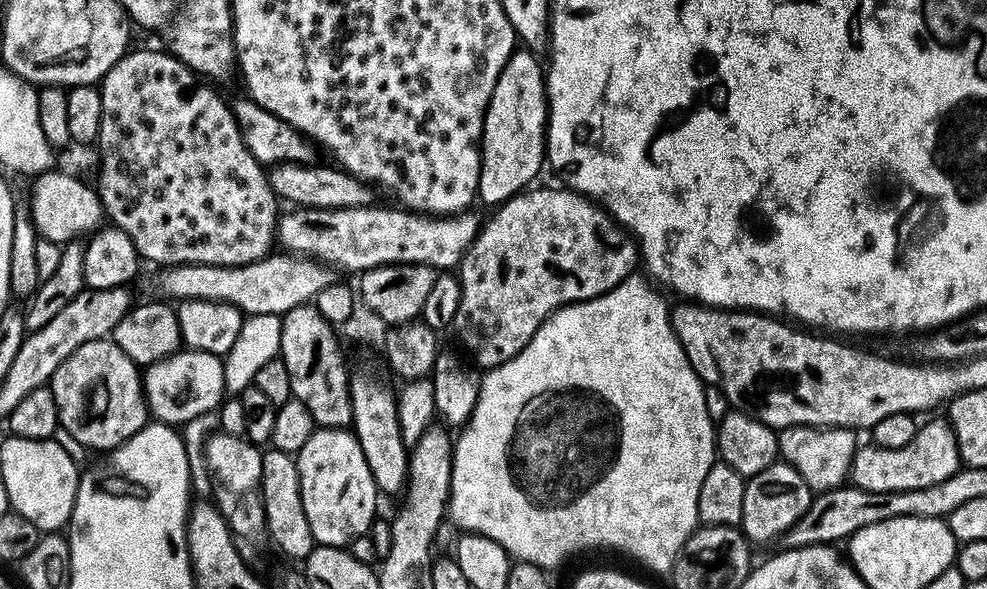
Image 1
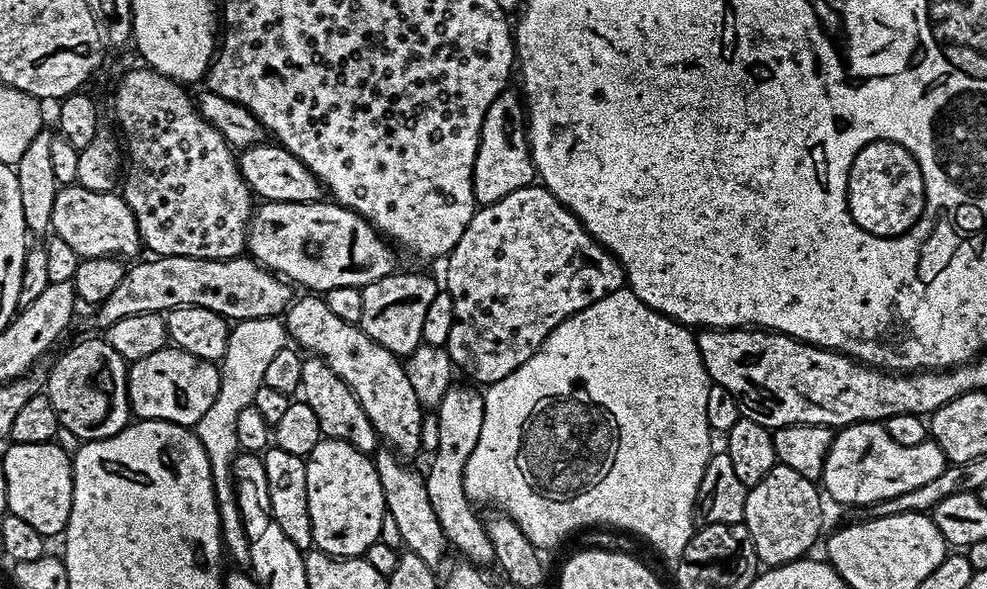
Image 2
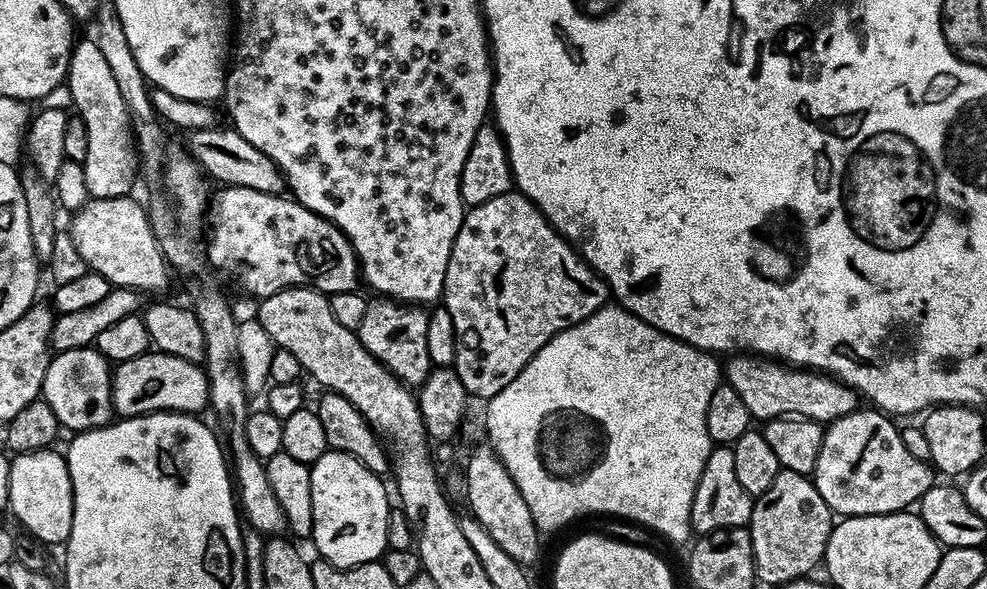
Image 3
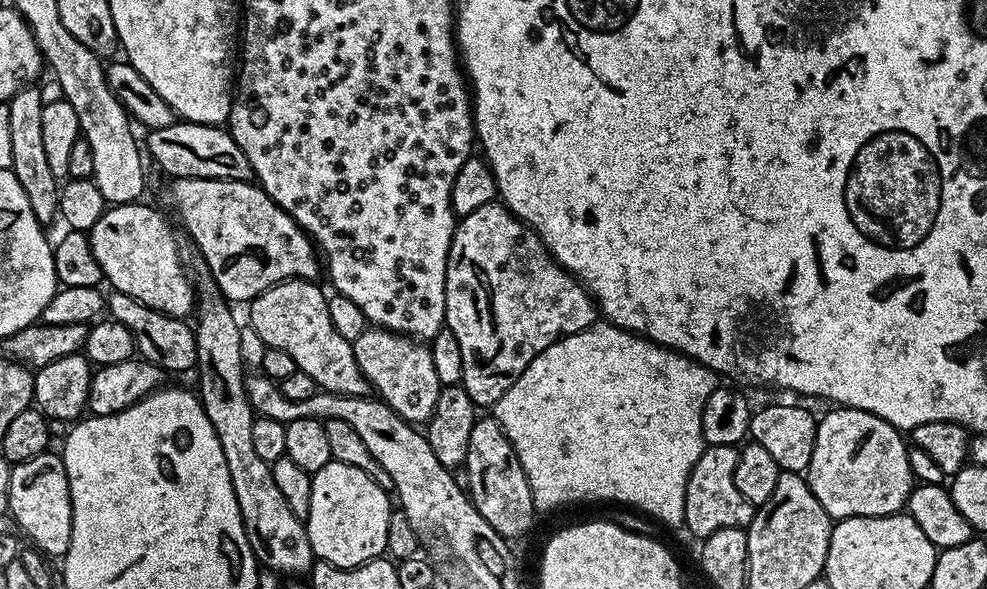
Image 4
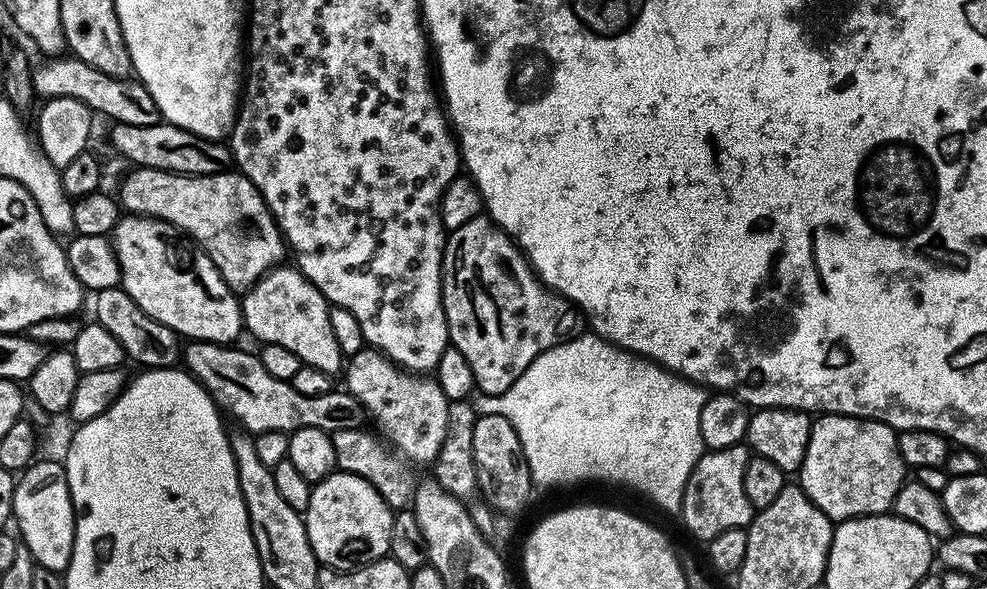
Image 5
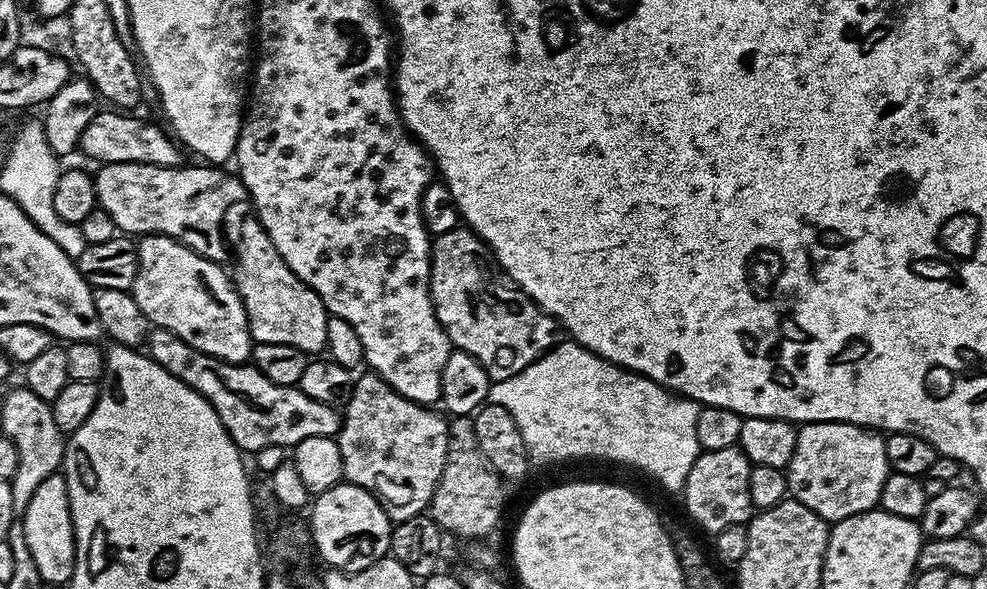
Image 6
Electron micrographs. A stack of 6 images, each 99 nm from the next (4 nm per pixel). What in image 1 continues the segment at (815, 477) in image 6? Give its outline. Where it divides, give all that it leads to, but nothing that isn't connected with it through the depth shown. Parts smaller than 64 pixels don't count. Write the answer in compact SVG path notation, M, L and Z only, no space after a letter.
M944 418L932 420L929 424L921 423L917 427L914 439L898 450L867 447L857 447L850 473L851 483L862 490L897 492L934 486L934 482L942 482L942 478L950 478L950 474L959 472L962 467L954 430Z

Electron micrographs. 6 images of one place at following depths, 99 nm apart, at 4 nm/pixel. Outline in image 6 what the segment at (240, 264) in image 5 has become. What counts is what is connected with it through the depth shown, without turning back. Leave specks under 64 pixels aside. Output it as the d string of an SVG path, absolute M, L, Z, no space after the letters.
M118 162L105 164L95 173L96 203L114 218L117 229L121 233L141 236L169 236L179 244L184 244L200 256L208 260L224 262L229 259L230 248L224 245L224 215L241 199L245 199L244 183L239 175L231 171L223 172L220 166L200 166L204 168L184 168L177 166L154 166L153 164L139 164L138 162Z

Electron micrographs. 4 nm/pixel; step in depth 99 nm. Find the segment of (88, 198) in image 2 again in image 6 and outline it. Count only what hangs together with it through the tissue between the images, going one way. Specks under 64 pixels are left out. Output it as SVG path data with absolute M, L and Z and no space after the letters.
M141 236L139 237L136 253L138 254L138 274L131 286L131 293L142 314L146 314L149 325L170 330L182 342L199 352L210 354L219 360L231 364L243 364L251 357L254 343L250 330L246 310L236 293L235 283L223 272L221 265L205 256L198 255L186 245L179 244L169 236Z

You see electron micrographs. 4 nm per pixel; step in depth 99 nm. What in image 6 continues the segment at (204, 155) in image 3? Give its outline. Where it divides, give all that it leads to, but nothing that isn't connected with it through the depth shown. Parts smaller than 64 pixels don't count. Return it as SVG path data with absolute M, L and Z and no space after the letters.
M120 110L97 112L90 126L82 130L79 151L85 152L90 159L97 160L97 165L100 166L118 162L138 162L167 168L177 167L181 163L181 145L163 127L160 129L156 124L147 124L146 121L139 120L138 117L132 115L136 114L125 114Z

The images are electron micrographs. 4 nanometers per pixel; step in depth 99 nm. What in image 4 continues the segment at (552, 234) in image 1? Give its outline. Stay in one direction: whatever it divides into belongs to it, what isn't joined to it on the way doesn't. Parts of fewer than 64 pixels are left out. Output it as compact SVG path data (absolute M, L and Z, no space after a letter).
M493 202L486 206L478 206L478 210L459 217L456 231L452 234L452 245L448 251L444 318L446 327L452 331L454 338L458 338L458 346L462 349L462 378L460 384L466 390L466 394L470 394L470 398L477 406L484 406L484 404L495 406L502 398L502 394L506 394L506 390L510 390L510 386L514 386L514 382L524 373L526 366L530 366L530 362L534 362L534 358L538 354L542 354L542 350L549 348L555 340L561 340L564 336L570 334L578 334L597 323L598 305L593 300L592 293L548 253L547 246L540 239L540 233L535 232L527 224L523 224L517 216L512 215L507 204Z

